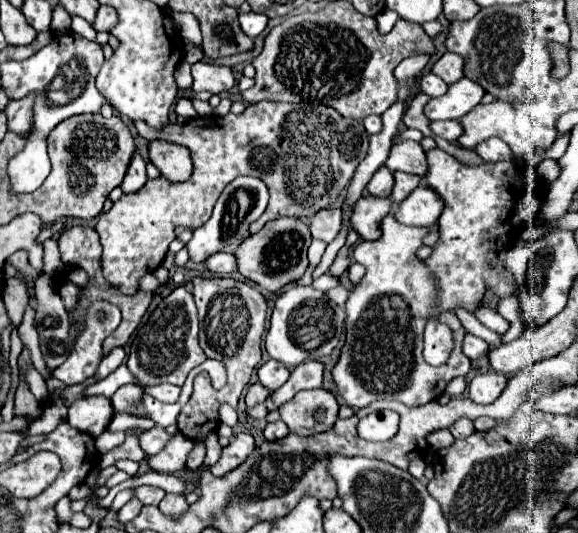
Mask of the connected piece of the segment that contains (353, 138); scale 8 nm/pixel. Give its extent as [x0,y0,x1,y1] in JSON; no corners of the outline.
[95,101,369,295]

